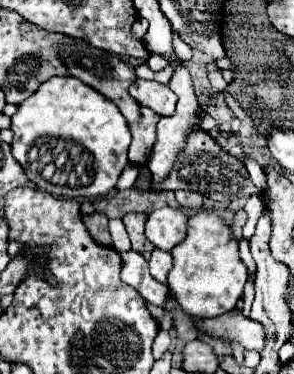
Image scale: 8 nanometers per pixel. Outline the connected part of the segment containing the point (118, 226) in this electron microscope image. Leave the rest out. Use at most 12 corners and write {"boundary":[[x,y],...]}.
{"boundary":[[110,221],[112,247],[120,253],[130,249],[122,221]]}

